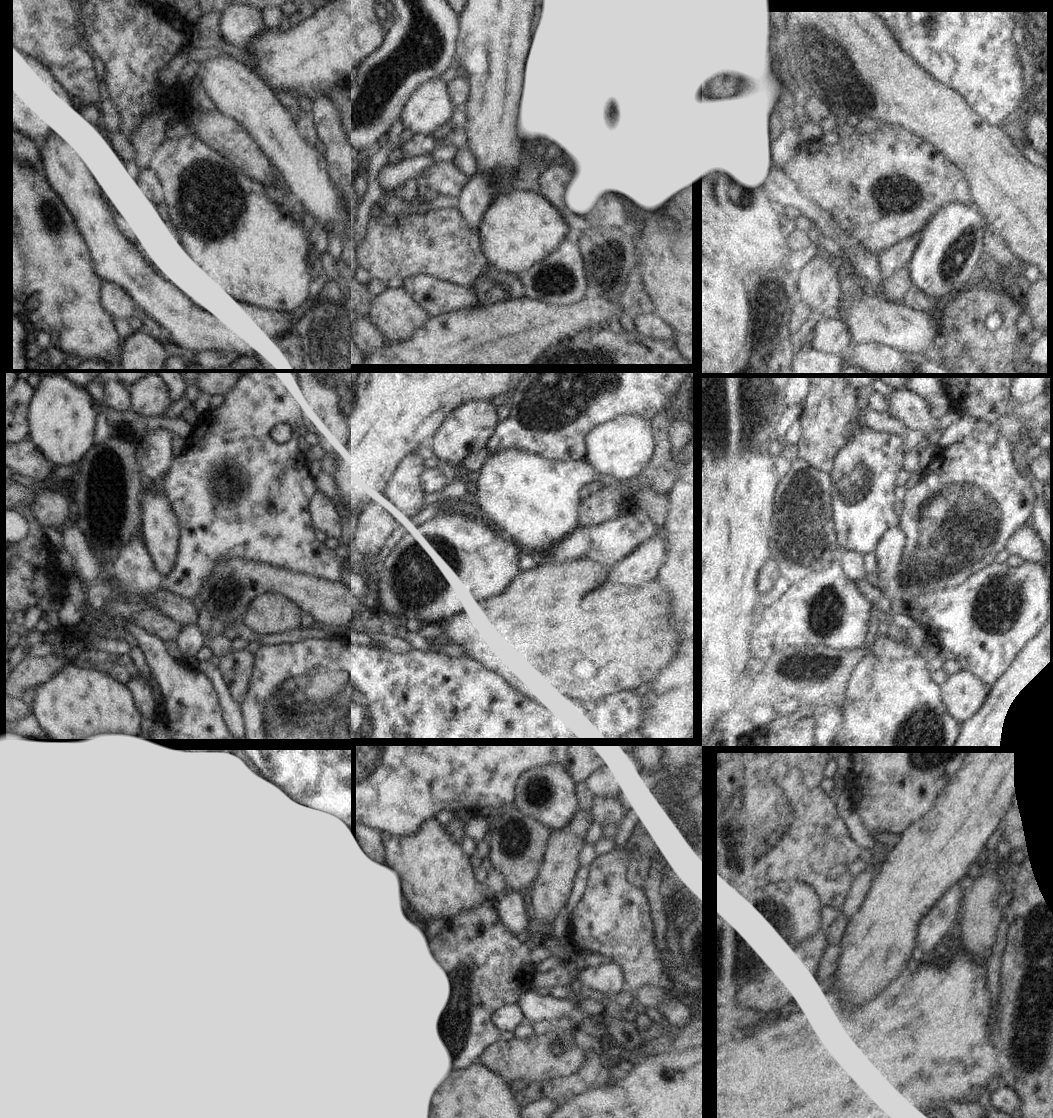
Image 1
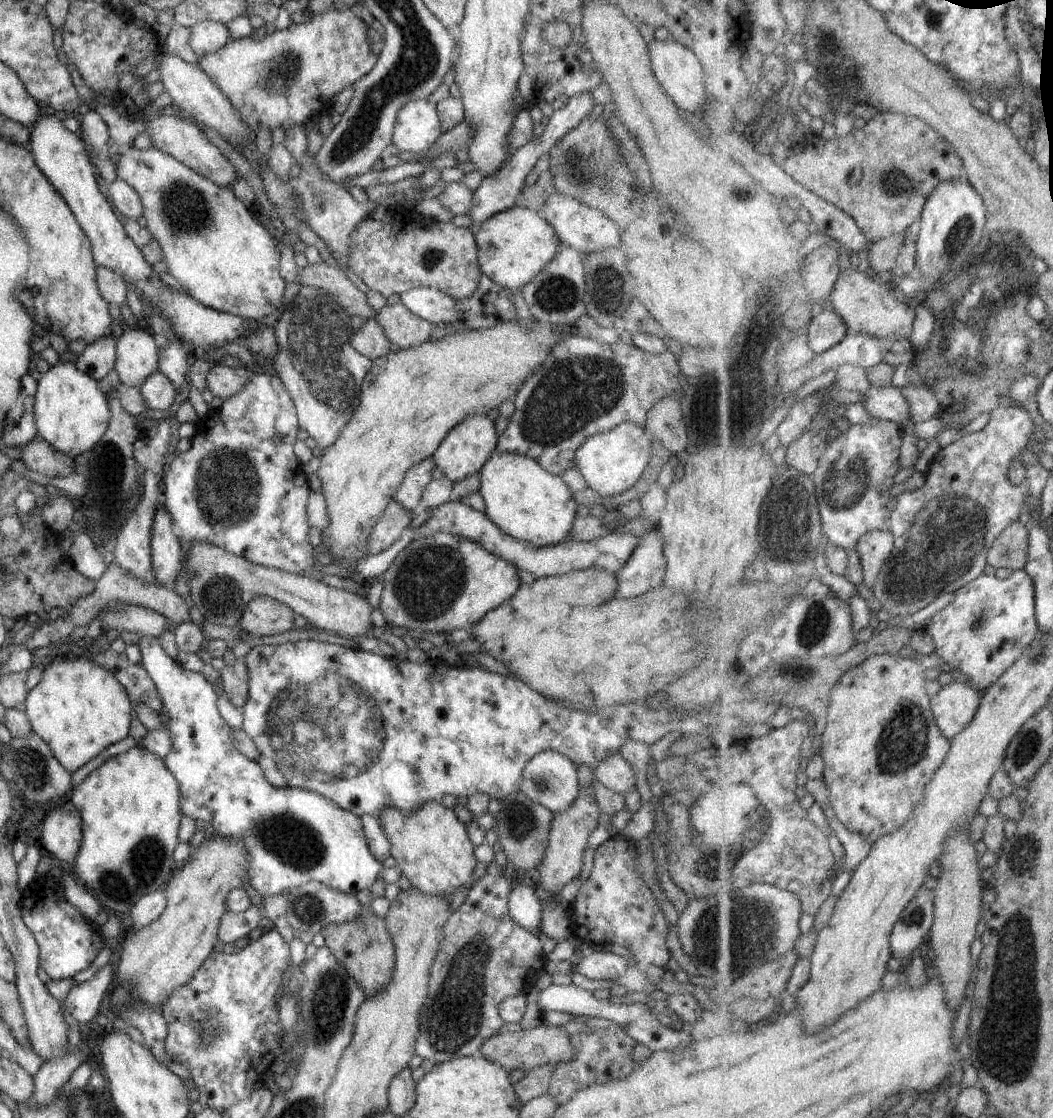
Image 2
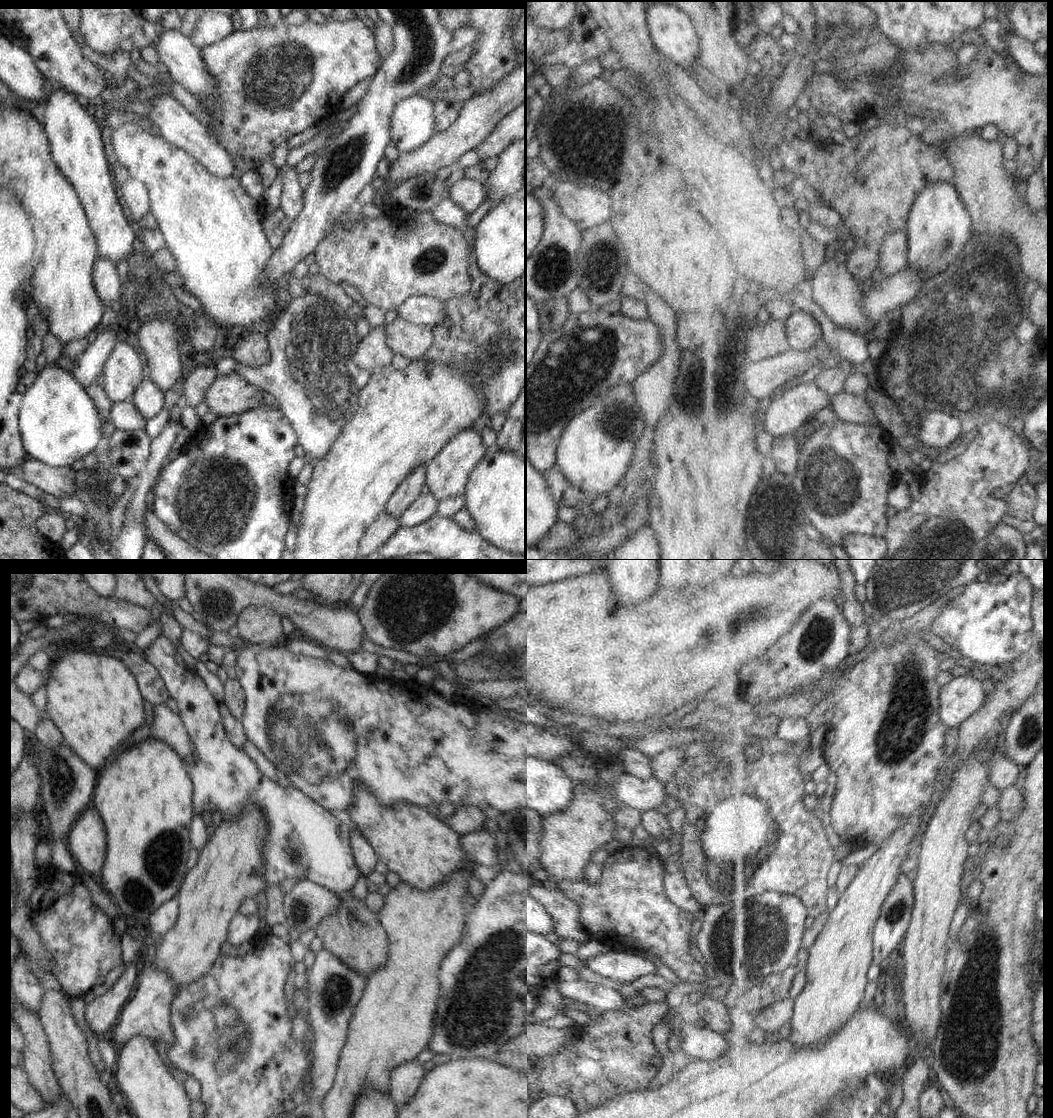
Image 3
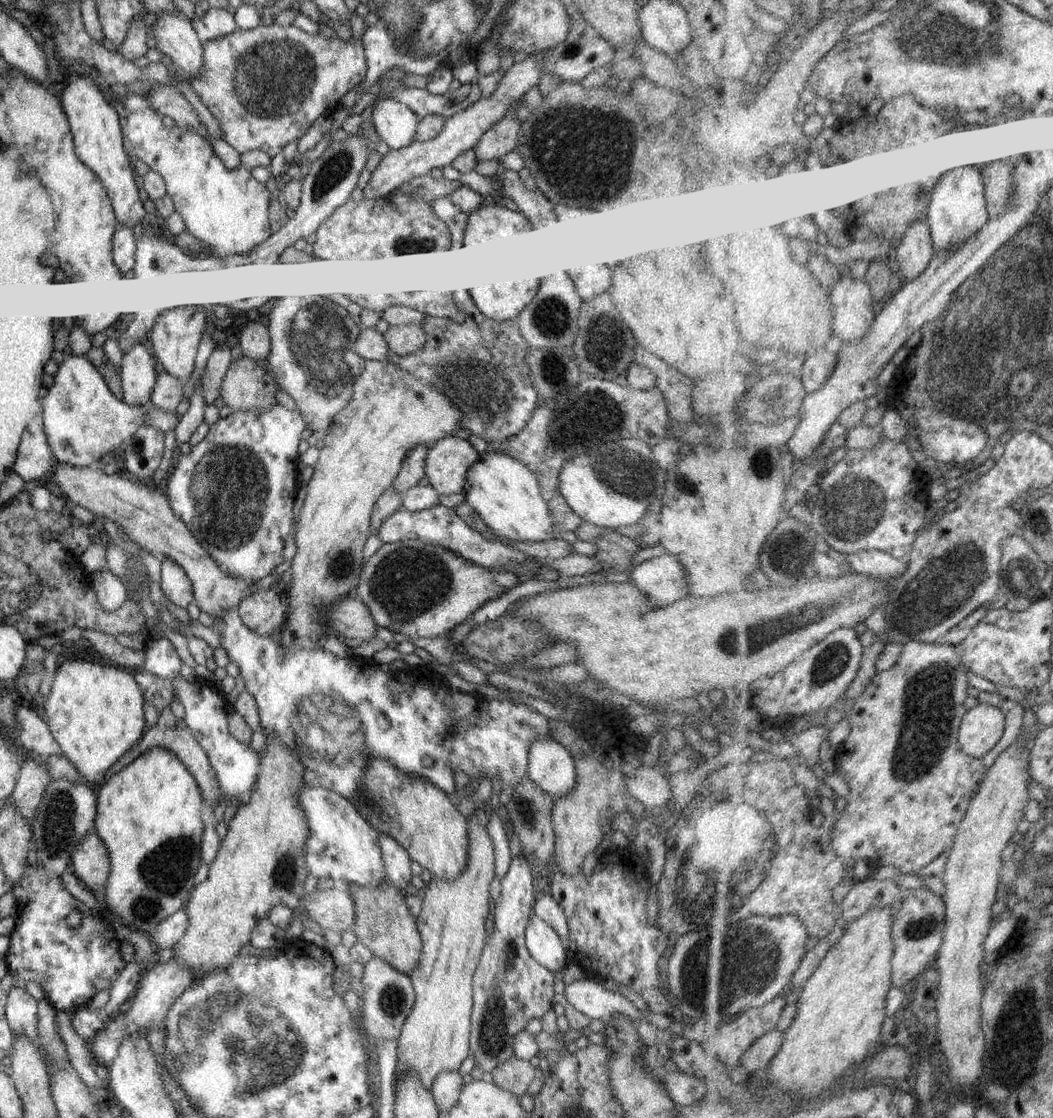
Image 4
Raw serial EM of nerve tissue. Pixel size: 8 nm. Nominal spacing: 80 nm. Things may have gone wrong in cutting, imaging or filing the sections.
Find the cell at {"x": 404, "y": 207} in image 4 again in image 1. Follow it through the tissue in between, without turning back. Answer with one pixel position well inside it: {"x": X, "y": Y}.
{"x": 437, "y": 243}

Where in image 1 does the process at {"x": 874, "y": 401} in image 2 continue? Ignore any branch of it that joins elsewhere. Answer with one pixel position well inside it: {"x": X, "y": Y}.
{"x": 914, "y": 411}

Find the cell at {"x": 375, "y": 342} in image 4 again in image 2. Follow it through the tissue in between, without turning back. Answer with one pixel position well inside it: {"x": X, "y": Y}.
{"x": 369, "y": 340}

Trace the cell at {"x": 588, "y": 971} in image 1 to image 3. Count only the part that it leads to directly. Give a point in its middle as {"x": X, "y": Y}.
{"x": 618, "y": 966}

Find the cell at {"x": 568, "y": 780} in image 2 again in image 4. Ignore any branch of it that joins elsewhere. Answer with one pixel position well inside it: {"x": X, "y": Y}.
{"x": 551, "y": 769}

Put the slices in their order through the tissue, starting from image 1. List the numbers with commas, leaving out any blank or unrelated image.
1, 2, 3, 4

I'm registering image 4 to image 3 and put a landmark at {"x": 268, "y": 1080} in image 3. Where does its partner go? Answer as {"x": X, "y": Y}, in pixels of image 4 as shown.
{"x": 307, "y": 1090}

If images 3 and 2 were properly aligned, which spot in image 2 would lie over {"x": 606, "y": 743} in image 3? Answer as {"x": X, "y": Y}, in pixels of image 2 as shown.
{"x": 606, "y": 720}

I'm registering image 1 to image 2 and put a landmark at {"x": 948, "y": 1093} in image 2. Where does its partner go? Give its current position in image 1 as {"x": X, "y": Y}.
{"x": 970, "y": 1093}

